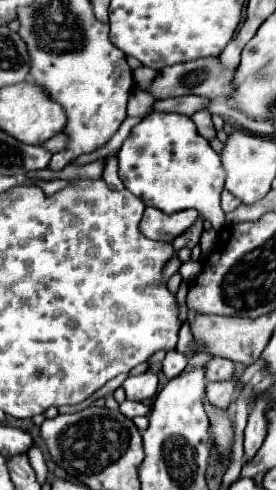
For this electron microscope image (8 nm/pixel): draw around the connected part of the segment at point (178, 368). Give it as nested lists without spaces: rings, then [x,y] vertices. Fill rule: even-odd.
[[[173,350],[173,352],[167,354],[165,360],[163,360],[163,374],[165,374],[165,378],[171,380],[171,378],[179,376],[179,374],[185,370],[185,366],[187,366],[187,358],[185,358],[181,352]]]

